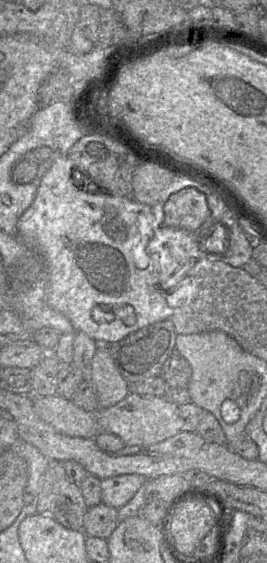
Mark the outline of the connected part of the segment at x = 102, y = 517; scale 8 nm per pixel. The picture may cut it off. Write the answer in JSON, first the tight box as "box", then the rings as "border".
{"box":[83,502,118,539],"border":[[[101,502],[89,507],[84,516],[83,532],[88,537],[108,539],[118,523],[118,509]]]}

